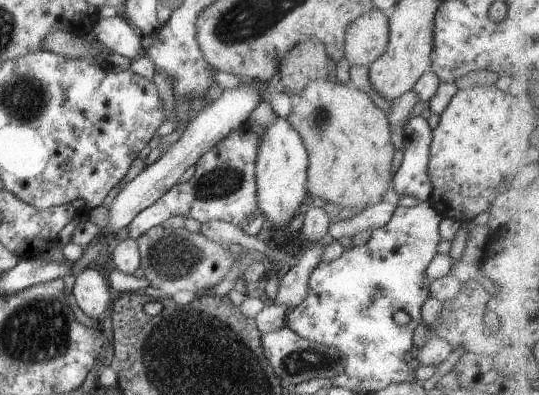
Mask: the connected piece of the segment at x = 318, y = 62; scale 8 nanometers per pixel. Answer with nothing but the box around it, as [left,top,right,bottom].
[279,39,329,95]

